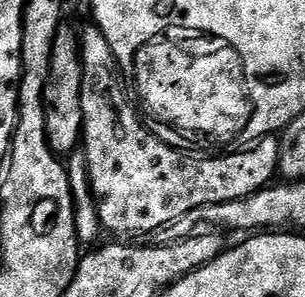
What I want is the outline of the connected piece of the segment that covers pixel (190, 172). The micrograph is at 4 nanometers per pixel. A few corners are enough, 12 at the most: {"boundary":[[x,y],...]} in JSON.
{"boundary":[[80,31],[81,146],[107,232],[158,231],[278,172],[248,153],[170,147],[142,122],[116,50]]}

